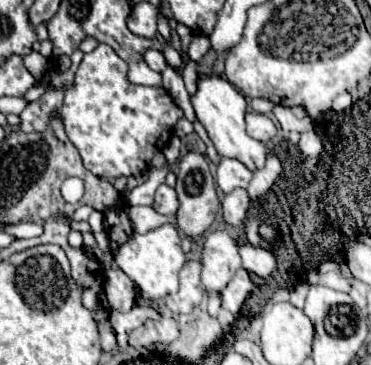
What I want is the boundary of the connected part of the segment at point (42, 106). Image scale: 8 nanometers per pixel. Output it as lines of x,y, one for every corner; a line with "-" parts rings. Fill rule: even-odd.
49,87
37,101
29,103
19,115
21,131
43,131
47,127
47,121
51,119
51,113
63,105
63,95
63,89

